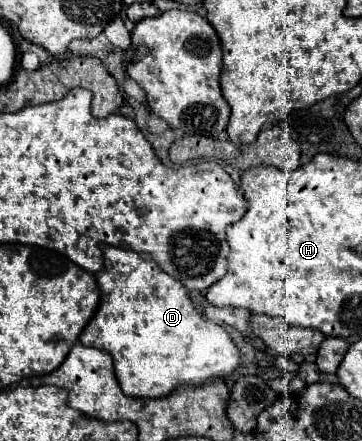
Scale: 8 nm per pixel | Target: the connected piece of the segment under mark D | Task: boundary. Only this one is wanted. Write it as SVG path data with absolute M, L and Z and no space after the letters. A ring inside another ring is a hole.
M101 246L101 250L105 256L105 268L95 274L99 286L99 306L79 336L79 342L83 346L107 350L113 356L117 380L127 396L161 398L181 384L203 384L209 378L227 378L239 366L239 350L227 330L201 318L179 280L163 272L153 260L139 258L133 250L117 246Z

